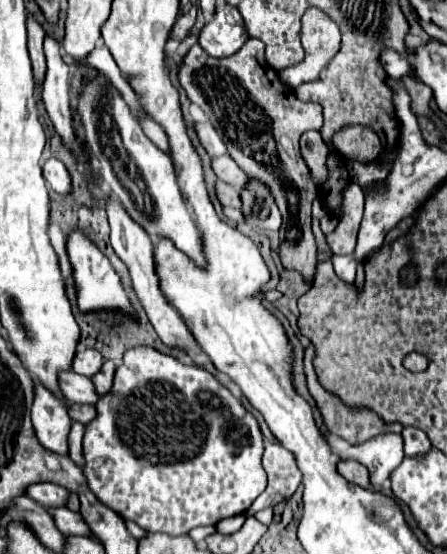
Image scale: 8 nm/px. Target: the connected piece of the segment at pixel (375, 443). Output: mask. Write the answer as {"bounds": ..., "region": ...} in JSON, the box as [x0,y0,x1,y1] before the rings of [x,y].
{"bounds":[328,433,404,491],"region":[[[328,433],[328,443],[340,459],[354,459],[370,469],[370,485],[366,489],[371,491],[378,489],[404,459],[402,435],[394,433],[380,433],[360,445],[350,445],[342,437]]]}

